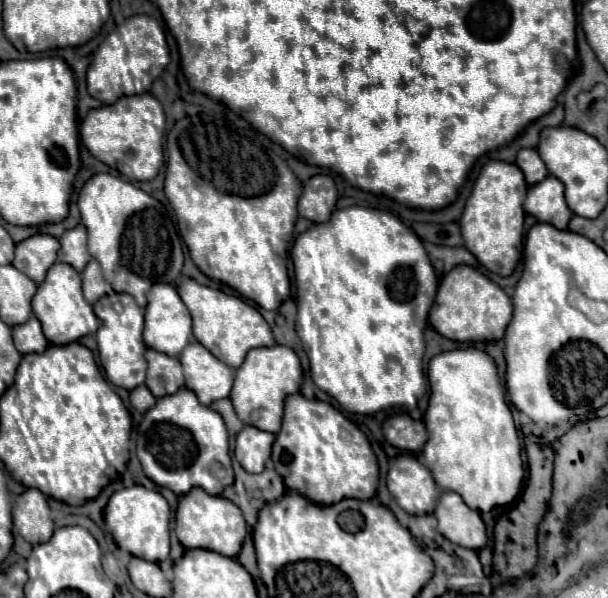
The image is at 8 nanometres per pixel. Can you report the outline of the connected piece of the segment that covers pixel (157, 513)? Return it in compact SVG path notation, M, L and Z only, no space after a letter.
M133 485L115 491L105 507L107 531L113 535L119 549L155 563L169 557L169 519L171 519L171 509L165 497L157 491L145 489L143 485Z

